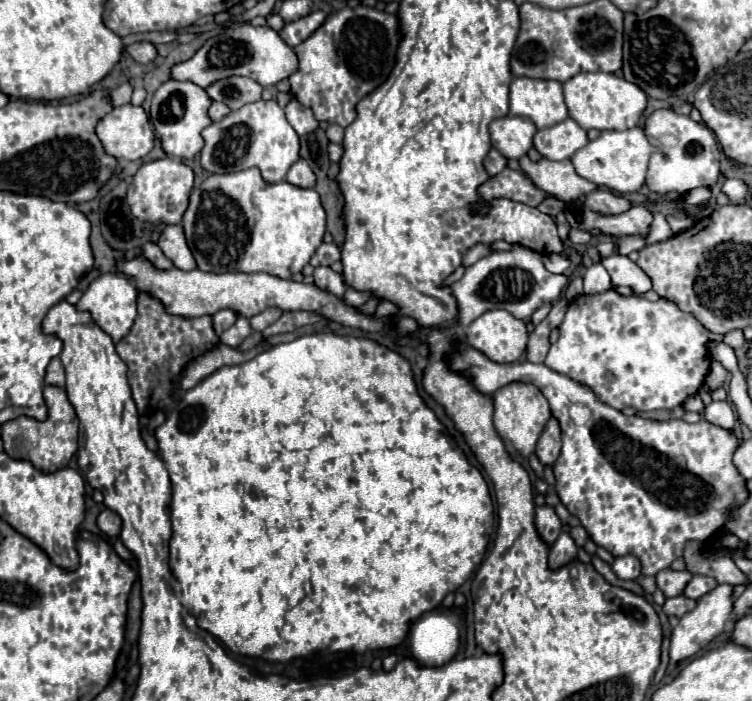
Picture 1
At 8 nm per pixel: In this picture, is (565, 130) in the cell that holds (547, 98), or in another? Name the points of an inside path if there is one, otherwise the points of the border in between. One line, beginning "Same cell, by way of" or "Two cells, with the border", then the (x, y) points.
Two cells, with the border (537, 129), (545, 129), (546, 127), (551, 127), (552, 125), (560, 123), (560, 121), (564, 121), (564, 119), (569, 118)

